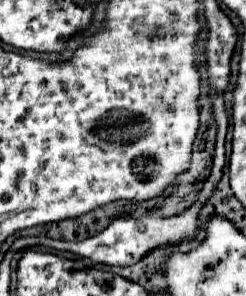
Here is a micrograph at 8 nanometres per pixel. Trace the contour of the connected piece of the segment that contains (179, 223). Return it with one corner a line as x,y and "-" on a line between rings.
211,168
211,176
203,182
203,188
197,196
197,200
193,202
193,206
189,206
185,212
171,216
171,218
161,218
161,216
153,216
153,214
145,214
145,216
119,216
117,220
111,220
111,224
95,234
89,236
81,242
65,242
65,240
51,240
51,238
35,238
33,244
45,246
45,248
53,248
53,250
61,250
61,252
73,252
77,256
85,256
93,262
101,262
101,264
109,264
109,266
131,266
135,264
139,258
143,258
149,250
163,246
163,244
175,244
183,238
191,238
197,232
197,214
201,210
201,206
207,202
207,198
211,196
215,184
217,184
217,170

